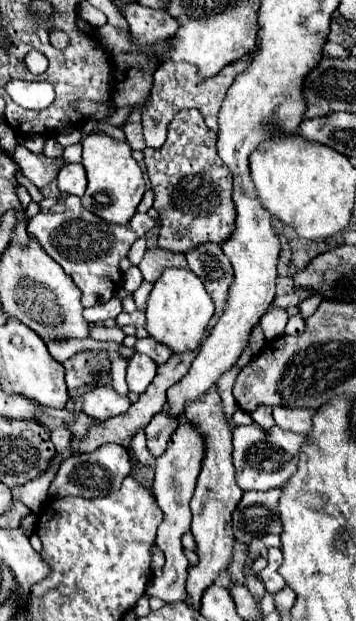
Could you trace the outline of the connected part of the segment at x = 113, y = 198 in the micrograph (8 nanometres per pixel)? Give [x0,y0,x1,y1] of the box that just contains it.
[82,133,144,225]

